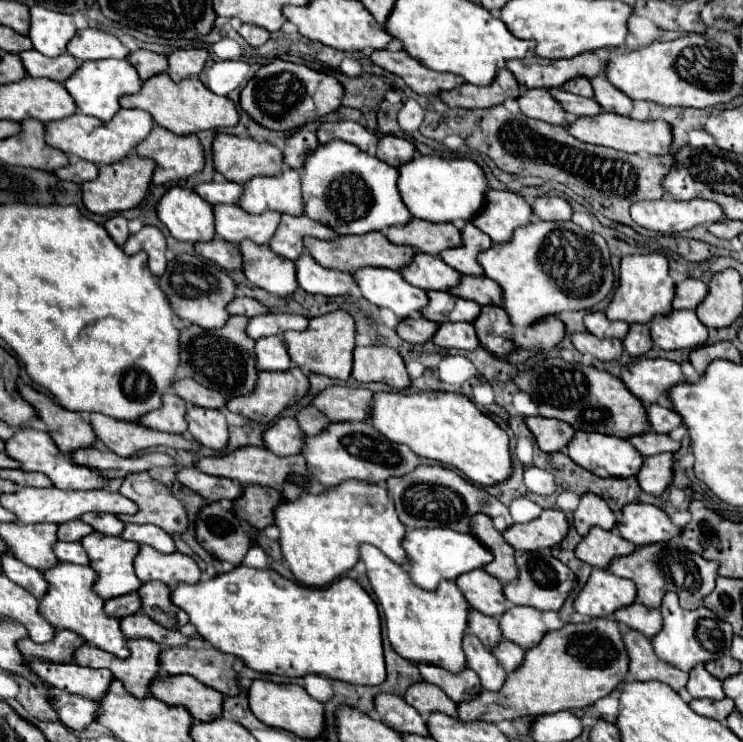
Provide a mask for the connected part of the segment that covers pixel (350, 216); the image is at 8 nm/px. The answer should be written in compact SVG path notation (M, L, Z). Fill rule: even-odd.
M345 141L319 145L303 167L303 199L305 215L335 229L339 235L363 235L369 231L385 231L385 227L407 225L411 213L405 207L399 187L399 171L377 157L363 153Z

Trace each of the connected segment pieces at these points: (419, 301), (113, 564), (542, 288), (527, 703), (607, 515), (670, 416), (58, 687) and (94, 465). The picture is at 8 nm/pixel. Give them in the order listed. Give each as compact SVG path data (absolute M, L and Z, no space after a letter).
M365 267L355 273L355 279L367 301L391 309L401 319L421 317L421 309L429 303L427 291L407 283L403 275L393 269Z
M93 531L87 537L83 537L79 543L83 545L83 549L89 555L91 569L97 573L93 589L101 599L113 599L119 595L127 595L141 585L141 581L135 577L135 569L133 569L133 557L139 549L139 545L135 541L125 541L121 537L109 537L109 535Z
M535 219L531 225L519 227L509 243L501 243L501 245L493 243L491 249L483 251L477 257L477 261L481 263L485 275L503 287L503 307L507 309L511 323L519 327L531 325L543 317L557 315L561 311L591 309L611 293L615 283L605 239L595 233L583 231L579 225L571 221L547 223Z
M597 617L585 623L565 623L561 629L547 631L535 647L525 649L523 663L515 671L507 673L505 685L499 691L481 691L477 697L457 703L457 713L459 713L459 719L463 721L481 719L481 721L495 723L495 721L517 719L517 717L527 717L527 715L537 717L537 715L555 713L563 709L583 709L591 705L593 701L609 695L623 683L625 673L627 673L627 663L629 663L629 657L627 657L617 621Z
M585 493L573 513L573 525L579 535L587 535L593 525L613 529L615 521L615 513L607 507L605 501L601 501L601 497L595 497L595 493Z
M653 403L653 405L647 405L645 409L647 409L647 417L655 433L671 433L673 429L683 427L683 419L679 417L679 413L671 411L669 407L661 407Z
M33 659L27 663L27 667L55 691L81 695L93 701L99 701L99 697L103 697L103 689L107 689L109 681L113 679L109 669L91 669L77 663L51 663Z
M85 447L85 449L75 449L69 453L69 457L77 465L85 465L105 479L123 479L127 473L139 473L139 471L149 471L153 467L169 467L173 465L173 459L163 453L143 453L143 455L133 455L133 457L119 457L109 449L97 449L97 447Z

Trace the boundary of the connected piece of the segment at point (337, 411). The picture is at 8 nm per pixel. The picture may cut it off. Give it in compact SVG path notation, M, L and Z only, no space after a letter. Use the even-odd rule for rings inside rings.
M329 385L325 391L313 397L313 407L317 407L331 421L365 421L369 411L367 403L371 401L369 389L351 389L341 385Z

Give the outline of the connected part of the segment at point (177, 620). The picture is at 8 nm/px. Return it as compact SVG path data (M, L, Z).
M147 581L137 589L141 597L141 611L167 629L181 629L189 617L169 599L171 589L161 581Z

